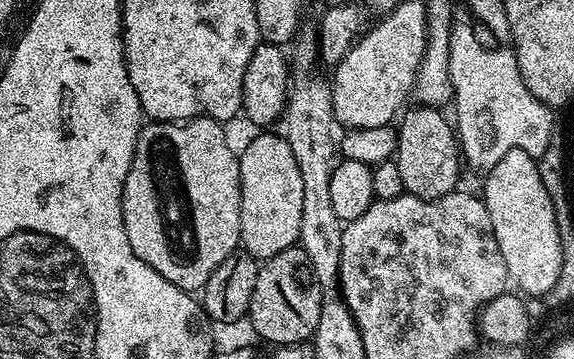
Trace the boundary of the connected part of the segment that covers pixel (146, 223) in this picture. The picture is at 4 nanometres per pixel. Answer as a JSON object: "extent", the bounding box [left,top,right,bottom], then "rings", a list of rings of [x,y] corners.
{"extent":[122,116,241,292],"rings":[[[208,116],[183,122],[145,123],[122,190],[122,222],[134,254],[162,274],[166,282],[174,282],[184,292],[203,289],[210,274],[241,247],[240,162],[237,149],[228,145],[224,128],[221,121]]]}

